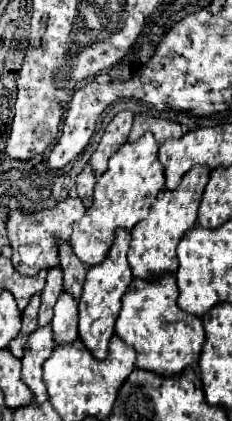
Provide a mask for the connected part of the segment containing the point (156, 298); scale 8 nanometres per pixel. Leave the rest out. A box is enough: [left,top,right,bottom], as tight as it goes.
[116,275,204,377]

